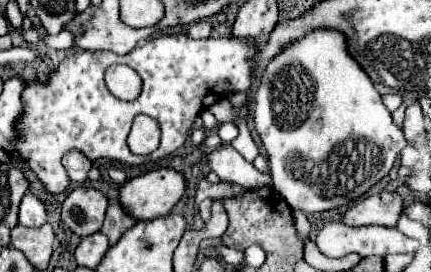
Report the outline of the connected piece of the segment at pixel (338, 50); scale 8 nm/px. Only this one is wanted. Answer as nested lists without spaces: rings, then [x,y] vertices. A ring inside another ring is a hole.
[[[313,29],[285,45],[259,75],[251,111],[253,129],[269,157],[273,187],[293,209],[303,213],[329,211],[359,199],[391,171],[399,151],[407,145],[373,81],[349,55],[347,37],[335,29]]]

